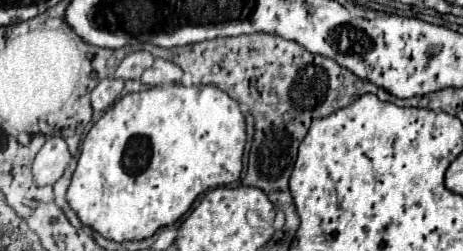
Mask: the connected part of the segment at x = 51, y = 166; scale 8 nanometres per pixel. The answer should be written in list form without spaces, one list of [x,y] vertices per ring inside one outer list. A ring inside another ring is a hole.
[[[51,137],[41,147],[33,161],[33,175],[39,187],[55,185],[71,161],[67,143],[61,137]]]

